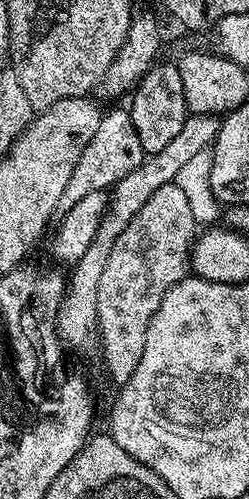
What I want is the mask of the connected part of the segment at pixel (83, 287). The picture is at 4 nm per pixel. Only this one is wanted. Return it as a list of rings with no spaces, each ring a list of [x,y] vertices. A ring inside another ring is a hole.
[[[187,114],[180,133],[176,133],[176,137],[172,137],[172,141],[168,141],[168,145],[164,145],[160,153],[146,155],[140,166],[132,169],[132,173],[128,173],[120,182],[114,184],[106,201],[104,217],[100,217],[100,225],[96,225],[96,237],[92,237],[84,257],[80,257],[80,261],[73,264],[74,273],[69,275],[62,301],[58,304],[56,330],[59,340],[67,348],[82,347],[90,338],[93,340],[98,334],[96,289],[100,289],[100,277],[104,274],[104,265],[108,265],[112,248],[116,246],[116,237],[120,237],[120,233],[128,229],[128,221],[132,221],[132,217],[136,217],[136,213],[144,209],[148,197],[152,197],[156,189],[164,189],[164,185],[173,183],[176,173],[180,173],[180,168],[193,155],[207,150],[213,144],[218,135],[219,122],[217,115]]]

